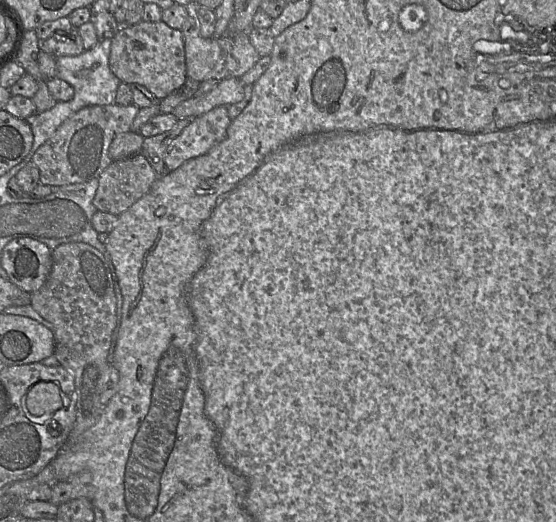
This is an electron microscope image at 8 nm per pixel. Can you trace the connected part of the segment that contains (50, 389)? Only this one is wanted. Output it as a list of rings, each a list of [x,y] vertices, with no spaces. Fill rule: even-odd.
[[[38,382],[24,396],[24,412],[29,419],[51,417],[69,405],[68,396],[53,382]]]

